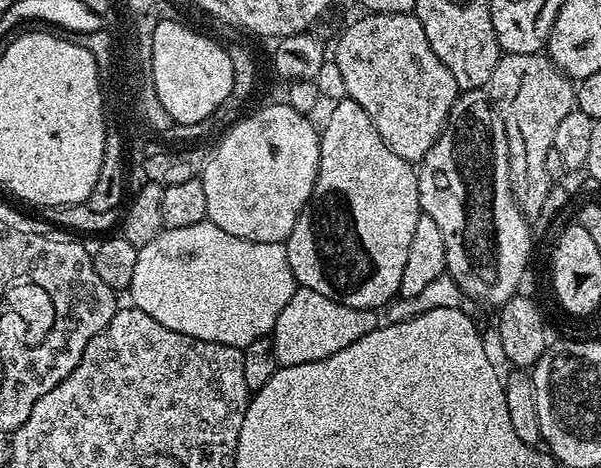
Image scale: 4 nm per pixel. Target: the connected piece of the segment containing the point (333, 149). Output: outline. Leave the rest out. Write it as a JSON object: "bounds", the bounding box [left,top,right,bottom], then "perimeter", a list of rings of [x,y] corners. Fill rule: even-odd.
{"bounds":[285,97,421,311],"perimeter":[[[343,97],[331,106],[332,110],[327,114],[327,123],[321,126],[319,136],[319,175],[315,181],[315,187],[311,193],[303,211],[299,213],[297,224],[293,224],[293,232],[287,237],[285,243],[287,255],[289,256],[289,268],[293,268],[293,276],[296,283],[305,289],[312,289],[315,292],[327,296],[329,300],[343,302],[350,308],[371,309],[378,311],[386,307],[398,295],[401,288],[401,276],[405,273],[405,262],[409,260],[409,243],[413,241],[413,232],[417,228],[417,220],[421,213],[419,209],[419,176],[416,167],[412,163],[401,160],[385,140],[381,140],[381,132],[373,128],[373,120],[352,98]]]}

